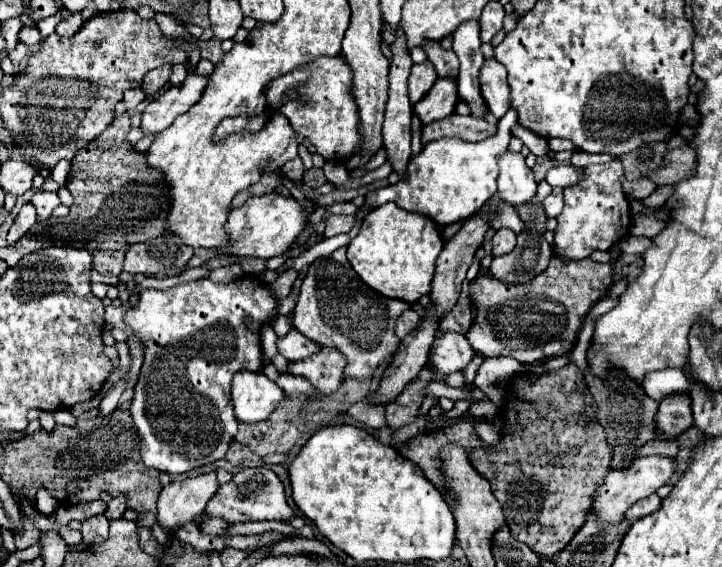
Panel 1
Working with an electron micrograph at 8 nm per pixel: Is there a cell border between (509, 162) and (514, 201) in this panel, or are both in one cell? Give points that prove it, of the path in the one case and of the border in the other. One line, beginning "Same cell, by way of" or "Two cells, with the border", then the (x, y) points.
Same cell, by way of (519, 196)

